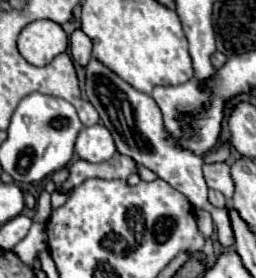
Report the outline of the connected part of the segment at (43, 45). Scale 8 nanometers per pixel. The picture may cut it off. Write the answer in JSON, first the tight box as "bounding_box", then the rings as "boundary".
{"bounding_box":[18,19,68,65],"boundary":[[[38,19],[28,23],[18,37],[18,51],[20,55],[32,65],[48,65],[56,55],[68,49],[68,35],[64,29],[50,21]]]}

